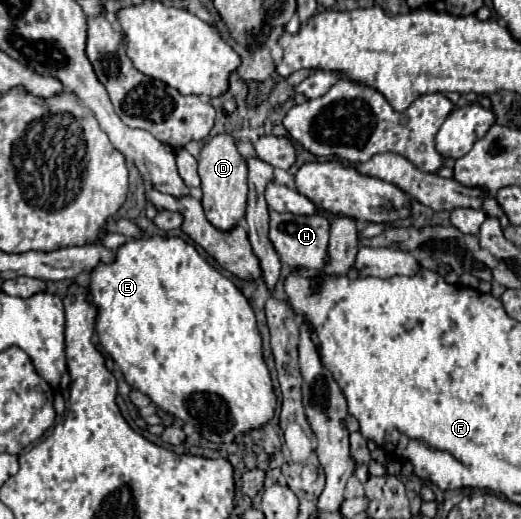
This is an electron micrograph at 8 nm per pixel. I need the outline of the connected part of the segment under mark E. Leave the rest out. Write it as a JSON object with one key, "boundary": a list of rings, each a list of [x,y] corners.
{"boundary":[[[147,237],[147,239],[137,239],[137,241],[129,241],[123,247],[117,249],[115,261],[105,265],[99,263],[93,273],[91,273],[91,301],[97,307],[97,321],[95,321],[95,331],[99,335],[99,343],[101,347],[113,355],[113,361],[119,365],[119,369],[125,375],[125,381],[145,393],[151,403],[155,403],[159,409],[175,415],[177,419],[181,419],[183,423],[191,423],[205,441],[209,443],[233,443],[239,435],[249,433],[253,429],[261,429],[263,425],[267,425],[273,417],[275,417],[275,407],[277,407],[277,395],[275,395],[275,387],[267,369],[267,363],[263,359],[263,345],[261,345],[261,335],[257,329],[257,321],[255,321],[255,313],[249,305],[249,301],[245,299],[245,295],[227,279],[223,277],[219,271],[215,271],[199,253],[193,245],[185,243],[179,237],[171,237],[171,239],[163,239],[163,237]]]}

